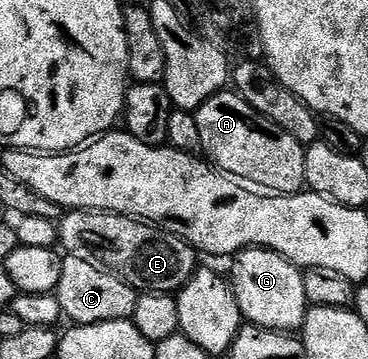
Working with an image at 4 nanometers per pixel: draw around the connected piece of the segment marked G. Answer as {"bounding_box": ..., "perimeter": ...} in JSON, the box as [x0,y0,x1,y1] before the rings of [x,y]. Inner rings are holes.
{"bounding_box":[228,248,308,334],"perimeter":[[[246,248],[233,257],[232,263],[234,265],[230,268],[228,283],[242,311],[243,321],[249,322],[255,328],[269,328],[271,332],[290,334],[301,329],[308,305],[304,298],[303,273],[295,264],[288,263],[283,256],[269,252],[266,248]]]}

